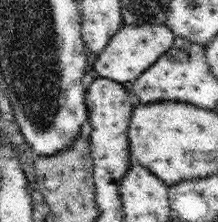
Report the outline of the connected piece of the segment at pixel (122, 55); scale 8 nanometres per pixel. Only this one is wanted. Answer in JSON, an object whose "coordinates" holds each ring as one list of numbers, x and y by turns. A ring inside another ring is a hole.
{"coordinates":[[122,24,121,29,110,39,106,50,98,55,93,68,99,77,106,77,112,81,124,84,134,82,138,76,154,65,166,51,174,44,175,36,168,25,145,24,142,26,128,26]]}

